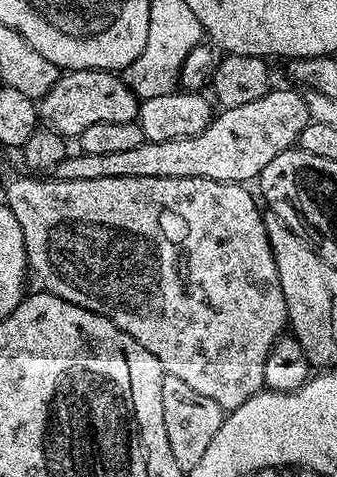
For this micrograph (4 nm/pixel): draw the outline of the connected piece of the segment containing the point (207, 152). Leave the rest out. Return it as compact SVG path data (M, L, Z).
M288 87L289 89L270 88L268 93L263 94L259 99L254 99L251 103L240 104L239 107L231 107L230 109L222 108L220 112L212 118L212 121L201 133L195 133L190 137L177 137L169 142L151 142L142 140L139 147L130 147L127 151L114 151L108 155L91 155L80 151L74 152L72 155L65 156L58 163L55 170L56 180L59 181L74 181L75 179L139 179L140 177L170 177L171 179L215 179L216 181L235 181L238 183L256 182L261 176L263 167L267 167L267 163L271 163L271 159L275 159L275 155L283 155L283 151L294 148L301 140L301 132L303 127L307 127L310 123L309 104L305 102L304 96L296 88Z

